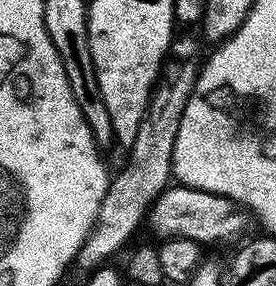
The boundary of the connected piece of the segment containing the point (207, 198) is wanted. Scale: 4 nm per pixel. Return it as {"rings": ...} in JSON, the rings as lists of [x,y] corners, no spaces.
{"rings":[[[176,183],[163,189],[158,199],[154,199],[154,203],[148,208],[146,229],[149,229],[156,239],[181,237],[194,239],[202,247],[232,244],[235,246],[241,240],[239,237],[247,231],[248,224],[253,224],[253,221],[252,214],[243,205],[228,197]]]}

